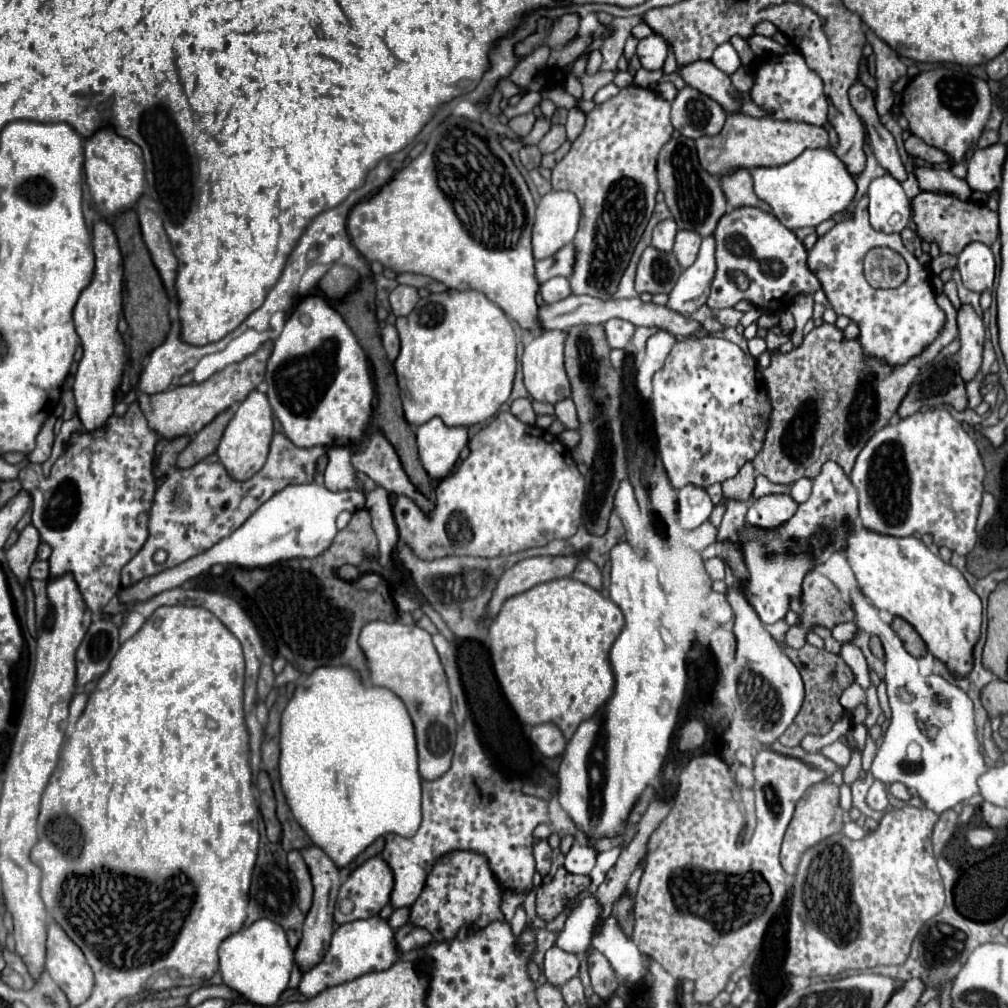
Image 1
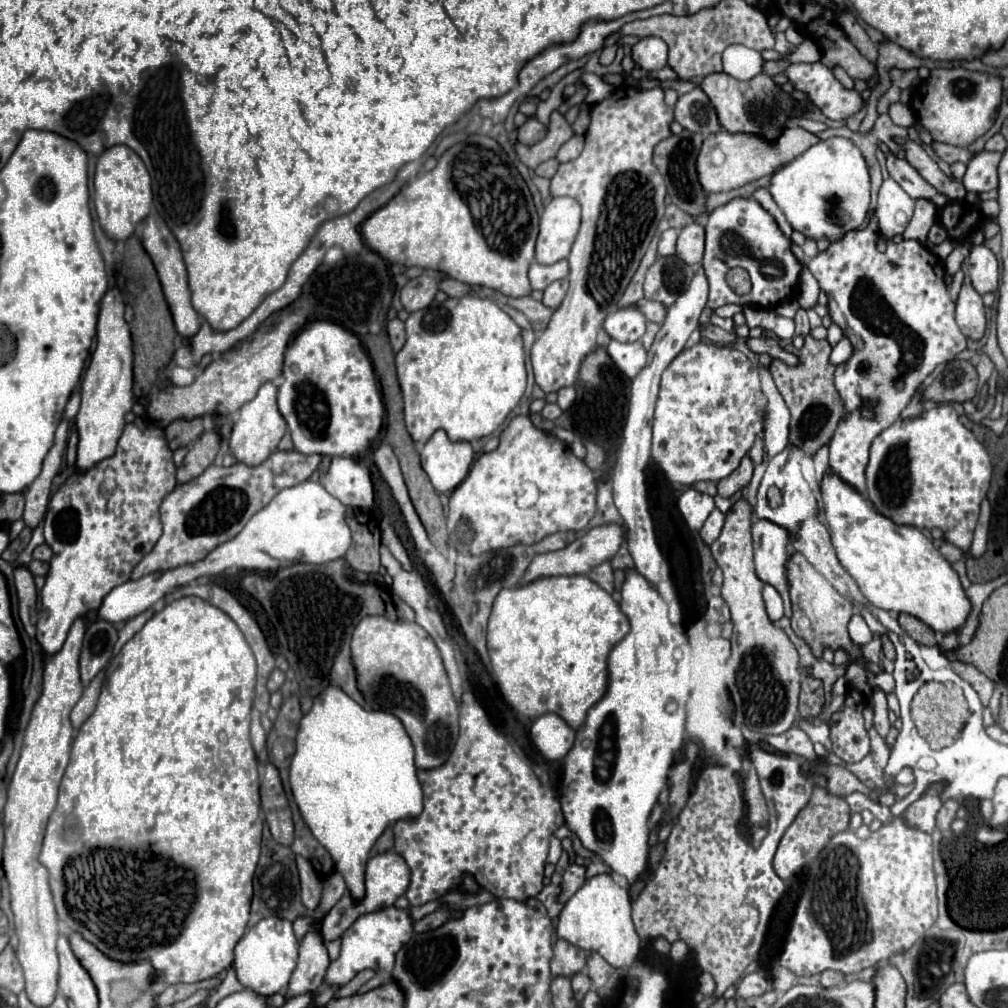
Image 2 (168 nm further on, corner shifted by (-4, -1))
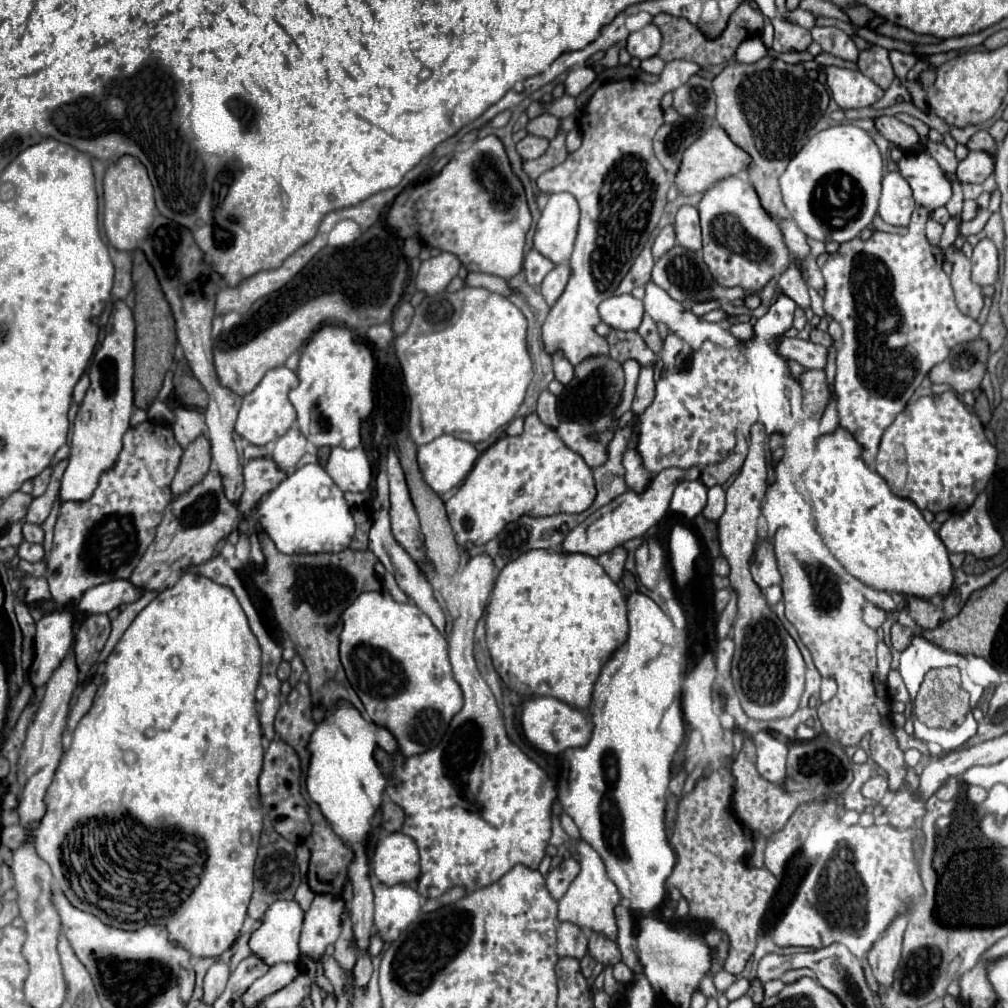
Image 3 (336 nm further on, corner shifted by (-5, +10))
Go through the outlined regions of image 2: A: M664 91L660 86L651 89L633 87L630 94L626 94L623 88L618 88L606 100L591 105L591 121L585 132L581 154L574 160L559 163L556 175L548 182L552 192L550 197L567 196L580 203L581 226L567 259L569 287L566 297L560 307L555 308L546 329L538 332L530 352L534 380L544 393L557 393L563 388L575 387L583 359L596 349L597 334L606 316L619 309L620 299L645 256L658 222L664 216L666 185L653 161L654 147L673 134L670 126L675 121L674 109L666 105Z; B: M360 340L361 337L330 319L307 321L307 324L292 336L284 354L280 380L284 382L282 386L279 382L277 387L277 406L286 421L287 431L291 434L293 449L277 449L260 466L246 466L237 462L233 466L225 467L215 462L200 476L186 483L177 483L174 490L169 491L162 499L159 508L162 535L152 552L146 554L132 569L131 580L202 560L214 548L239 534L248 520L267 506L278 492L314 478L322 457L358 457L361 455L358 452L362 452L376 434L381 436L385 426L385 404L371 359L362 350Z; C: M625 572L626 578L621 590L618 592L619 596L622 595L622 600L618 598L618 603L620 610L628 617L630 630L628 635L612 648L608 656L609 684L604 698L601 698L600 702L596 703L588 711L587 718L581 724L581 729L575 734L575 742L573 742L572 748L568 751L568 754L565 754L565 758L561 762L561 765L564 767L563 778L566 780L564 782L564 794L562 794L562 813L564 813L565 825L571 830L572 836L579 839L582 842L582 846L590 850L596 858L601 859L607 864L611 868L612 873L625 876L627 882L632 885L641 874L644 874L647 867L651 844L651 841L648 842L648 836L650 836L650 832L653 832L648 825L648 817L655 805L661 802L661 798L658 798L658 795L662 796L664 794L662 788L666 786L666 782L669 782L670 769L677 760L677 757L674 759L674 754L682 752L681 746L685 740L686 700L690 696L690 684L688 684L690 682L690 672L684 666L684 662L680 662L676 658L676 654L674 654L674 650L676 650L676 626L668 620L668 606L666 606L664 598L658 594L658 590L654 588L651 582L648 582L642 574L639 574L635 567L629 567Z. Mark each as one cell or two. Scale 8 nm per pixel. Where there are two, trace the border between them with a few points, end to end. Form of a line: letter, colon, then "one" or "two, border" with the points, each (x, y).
A: one
B: two, border (293, 449), (307, 454), (319, 453), (322, 456)
C: one

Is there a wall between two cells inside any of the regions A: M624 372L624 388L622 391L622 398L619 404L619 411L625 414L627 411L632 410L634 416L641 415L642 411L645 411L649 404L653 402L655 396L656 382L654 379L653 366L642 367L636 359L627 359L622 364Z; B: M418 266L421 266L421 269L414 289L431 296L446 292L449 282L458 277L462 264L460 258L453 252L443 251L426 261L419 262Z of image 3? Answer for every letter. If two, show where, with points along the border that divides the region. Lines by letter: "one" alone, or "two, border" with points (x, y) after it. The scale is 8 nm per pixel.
A: two, border (642, 367), (638, 375), (631, 409)
B: one

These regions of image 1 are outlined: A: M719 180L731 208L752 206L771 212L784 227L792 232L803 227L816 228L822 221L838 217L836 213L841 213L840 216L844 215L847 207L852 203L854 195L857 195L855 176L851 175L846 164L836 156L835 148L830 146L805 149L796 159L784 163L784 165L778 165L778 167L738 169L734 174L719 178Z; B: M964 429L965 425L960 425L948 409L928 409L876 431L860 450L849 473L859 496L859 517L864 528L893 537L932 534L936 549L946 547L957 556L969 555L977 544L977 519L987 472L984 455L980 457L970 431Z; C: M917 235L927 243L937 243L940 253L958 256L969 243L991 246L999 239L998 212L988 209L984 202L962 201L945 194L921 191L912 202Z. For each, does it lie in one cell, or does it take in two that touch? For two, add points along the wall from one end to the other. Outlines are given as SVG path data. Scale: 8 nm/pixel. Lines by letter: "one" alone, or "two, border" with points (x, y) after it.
A: two, border (750, 170), (753, 191), (767, 204), (771, 211)
B: one
C: one

